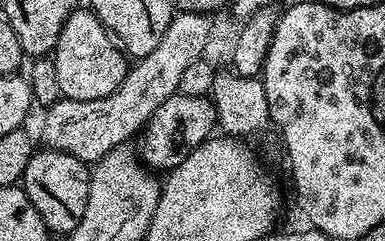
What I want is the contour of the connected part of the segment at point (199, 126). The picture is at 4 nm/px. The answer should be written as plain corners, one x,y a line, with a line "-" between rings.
174,93
168,99
164,99
160,107
156,107
156,111
140,134
142,164
154,171
175,169
180,163
184,163
184,159
188,159
188,155
192,155
192,151
196,151
196,147
210,140
217,125
218,112
215,111
214,102
209,96

